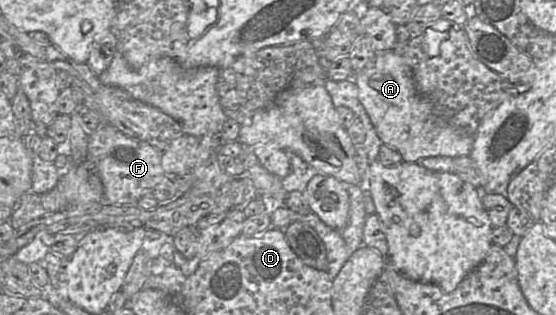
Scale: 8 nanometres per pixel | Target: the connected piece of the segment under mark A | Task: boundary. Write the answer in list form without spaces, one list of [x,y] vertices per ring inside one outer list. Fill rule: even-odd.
[[[393,51],[378,52],[375,62],[353,78],[358,88],[359,100],[382,144],[396,149],[403,161],[419,162],[426,157],[456,158],[470,154],[474,136],[435,113],[429,101],[417,92],[404,57]]]

